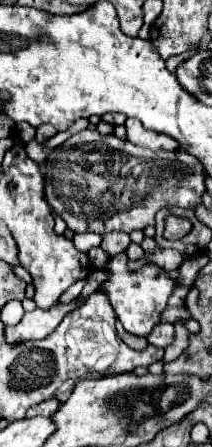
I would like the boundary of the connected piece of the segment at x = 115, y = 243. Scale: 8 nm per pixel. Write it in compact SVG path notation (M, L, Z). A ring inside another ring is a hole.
M110 233L110 235L102 237L102 245L100 247L112 257L116 253L124 253L130 243L132 243L130 235L126 235L126 233Z

